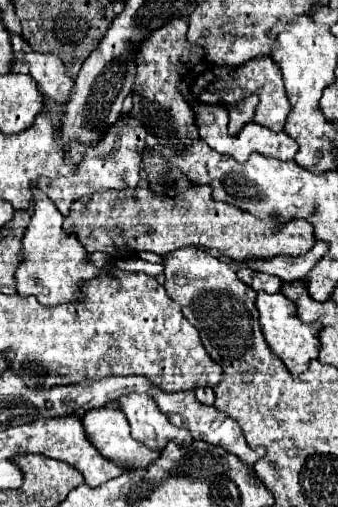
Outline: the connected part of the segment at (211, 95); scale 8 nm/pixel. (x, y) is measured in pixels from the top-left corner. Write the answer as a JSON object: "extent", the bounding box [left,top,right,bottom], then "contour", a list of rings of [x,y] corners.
{"extent":[189,57,291,131],"contour":[[[269,57],[249,59],[241,67],[217,67],[217,65],[209,67],[207,71],[203,71],[201,75],[197,75],[193,79],[189,91],[197,101],[209,103],[209,105],[229,105],[229,103],[237,103],[237,99],[243,99],[245,95],[257,93],[259,105],[257,105],[253,121],[257,121],[257,123],[261,123],[273,131],[281,131],[285,127],[289,113],[291,113],[291,103],[285,95],[281,71],[273,63],[273,59],[269,59]]]}

